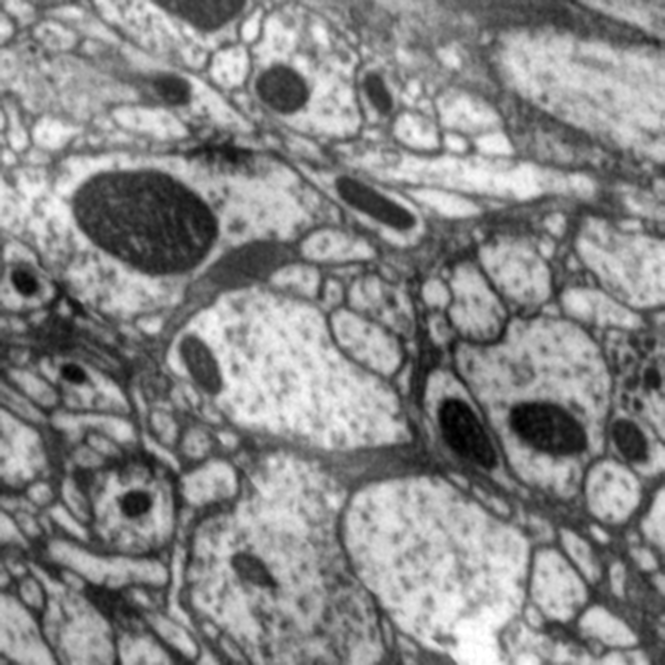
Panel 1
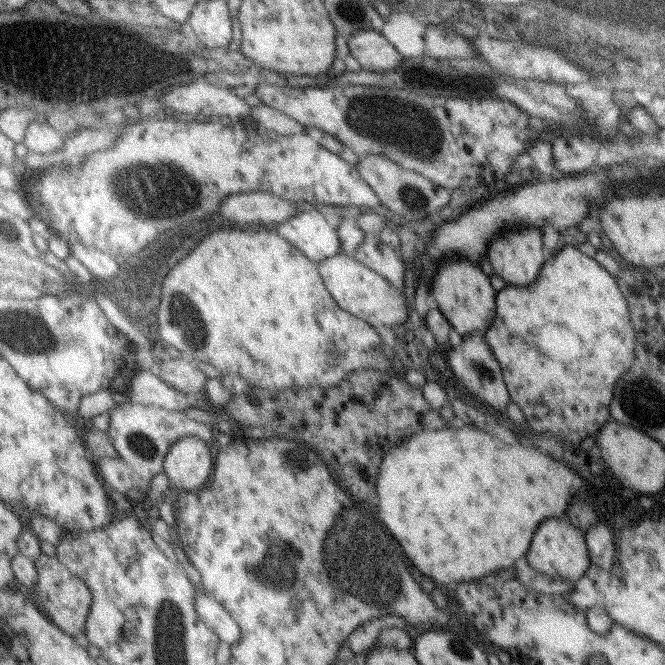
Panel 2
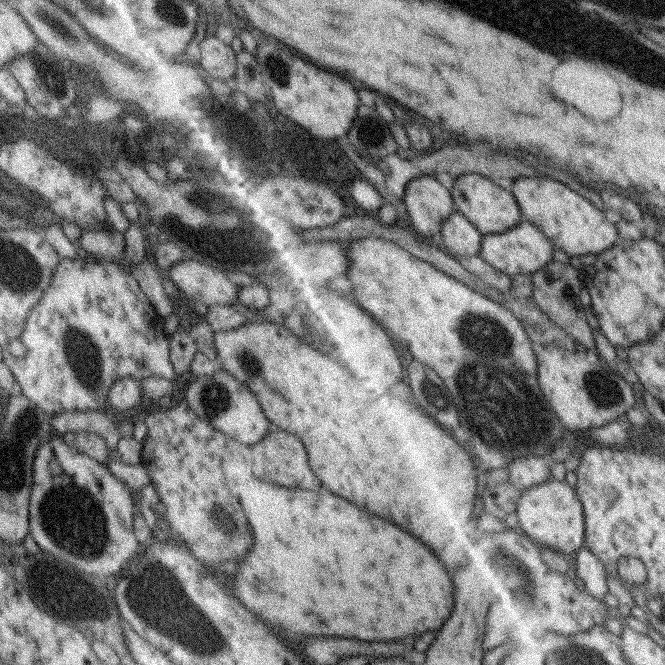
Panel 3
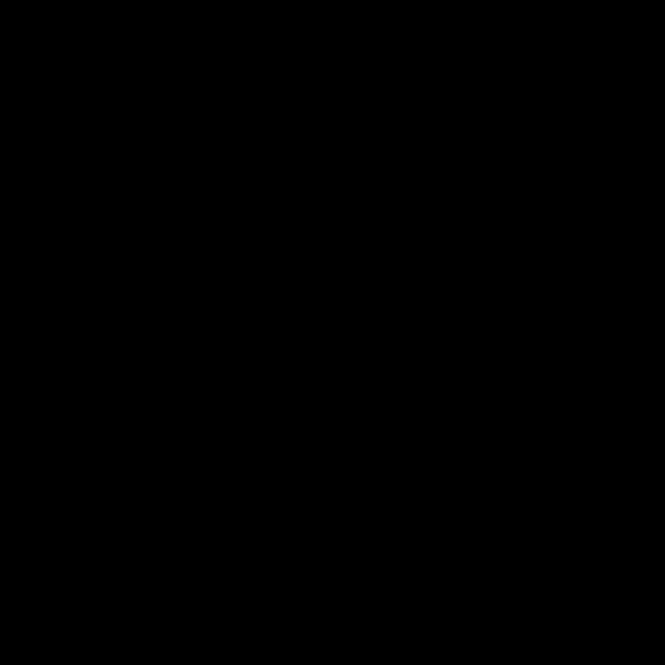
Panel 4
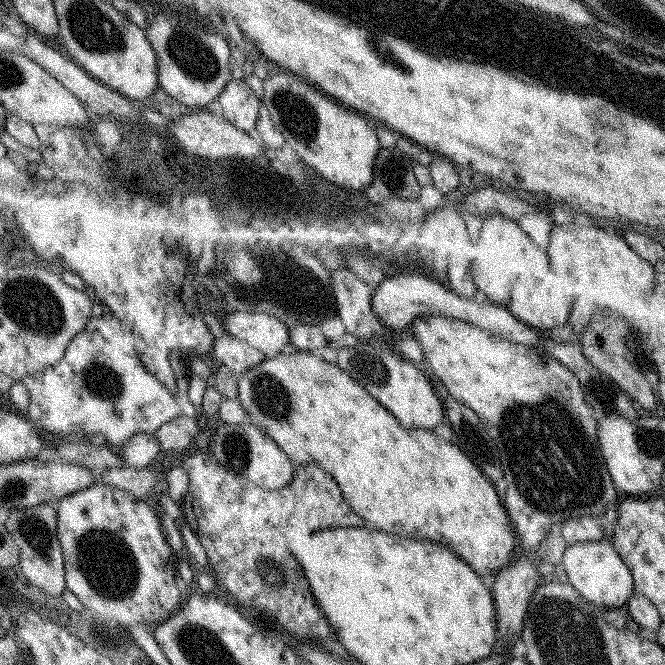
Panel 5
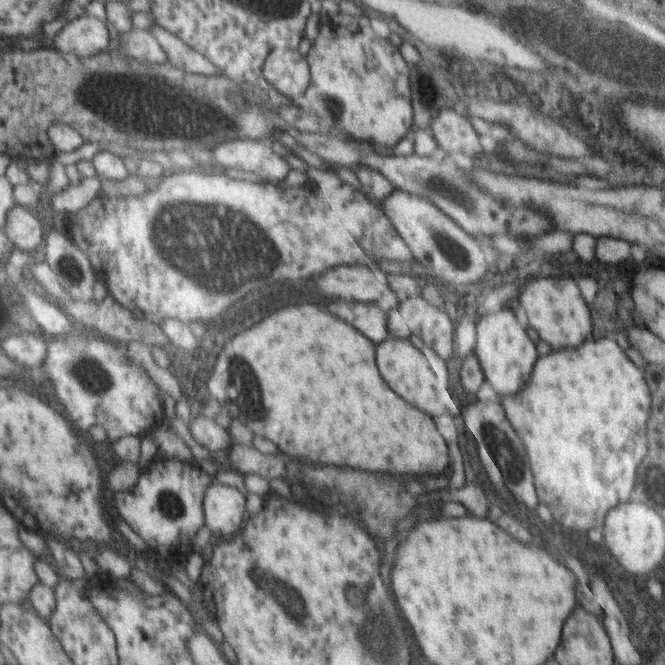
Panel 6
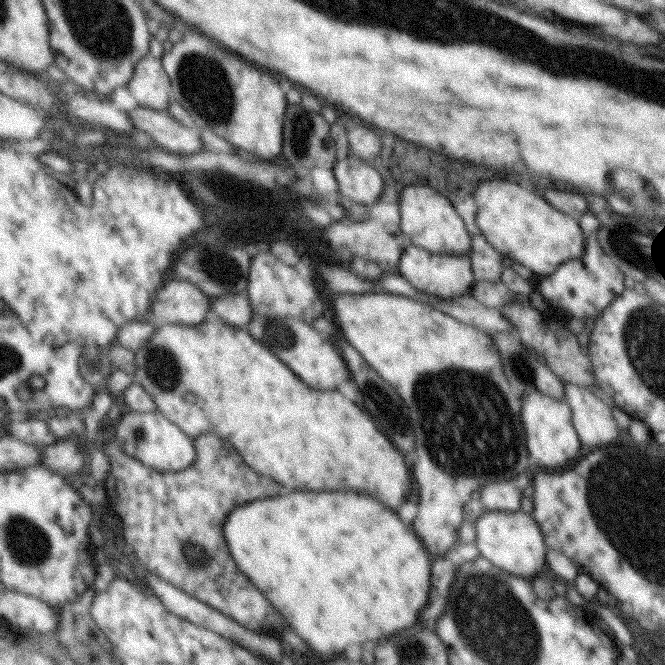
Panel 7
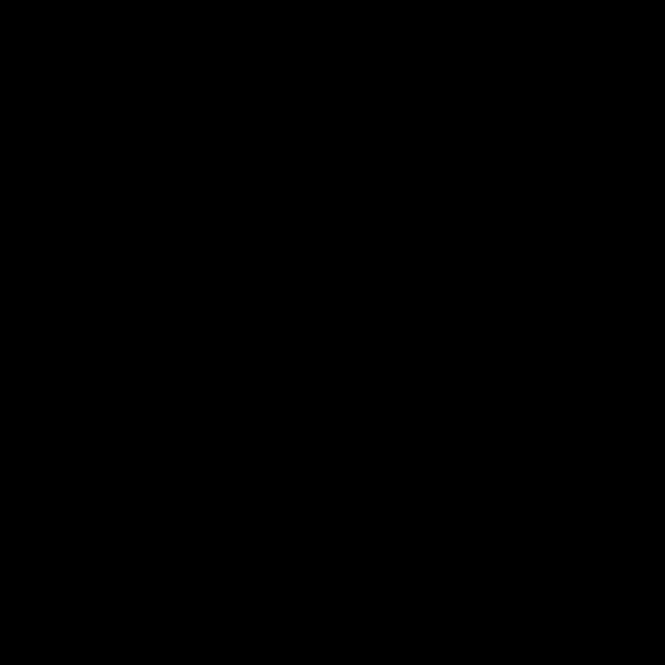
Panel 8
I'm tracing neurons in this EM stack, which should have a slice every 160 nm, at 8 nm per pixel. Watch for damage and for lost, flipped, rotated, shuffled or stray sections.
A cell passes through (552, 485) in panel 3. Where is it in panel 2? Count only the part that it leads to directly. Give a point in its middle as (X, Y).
(559, 551)

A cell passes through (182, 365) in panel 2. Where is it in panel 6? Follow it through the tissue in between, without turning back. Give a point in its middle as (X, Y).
(203, 429)

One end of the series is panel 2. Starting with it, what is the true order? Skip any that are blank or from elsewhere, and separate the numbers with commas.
2, 6, 1, 7, 5, 3

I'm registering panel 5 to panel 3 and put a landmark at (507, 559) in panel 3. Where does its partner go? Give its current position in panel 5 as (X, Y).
(557, 608)

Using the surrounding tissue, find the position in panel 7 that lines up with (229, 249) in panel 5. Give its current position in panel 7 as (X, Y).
(129, 233)

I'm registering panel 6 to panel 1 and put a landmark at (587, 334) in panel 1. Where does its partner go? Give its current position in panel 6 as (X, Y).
(618, 367)

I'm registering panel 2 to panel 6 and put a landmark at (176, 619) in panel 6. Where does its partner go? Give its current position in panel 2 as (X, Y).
(151, 564)

